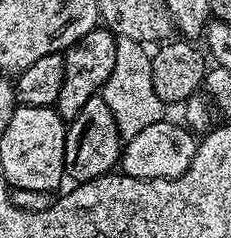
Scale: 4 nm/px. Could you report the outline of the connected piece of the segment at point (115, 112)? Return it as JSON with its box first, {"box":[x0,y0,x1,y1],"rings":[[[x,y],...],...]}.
{"box":[100,37,164,139],"rings":[[[123,37],[116,40],[116,63],[112,63],[112,75],[104,83],[100,96],[104,103],[108,103],[108,111],[112,111],[112,119],[116,121],[118,133],[122,138],[129,139],[140,135],[144,127],[152,127],[152,123],[163,120],[164,103],[160,95],[156,95],[156,87],[152,87],[152,63],[150,62],[151,54],[146,53],[147,46],[136,39],[124,39]]]}

